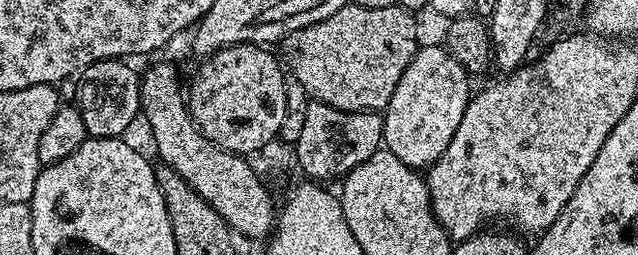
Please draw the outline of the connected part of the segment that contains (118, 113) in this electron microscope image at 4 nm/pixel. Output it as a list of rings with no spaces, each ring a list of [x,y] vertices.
[[[122,59],[97,61],[81,70],[77,81],[76,104],[84,119],[84,127],[89,136],[122,137],[125,129],[137,117],[139,120],[142,108],[142,83],[139,70],[134,70],[130,63]]]

